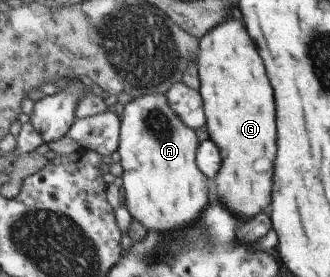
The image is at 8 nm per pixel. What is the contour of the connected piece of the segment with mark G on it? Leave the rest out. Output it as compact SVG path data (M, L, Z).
M231 17L209 31L200 41L197 63L208 134L223 157L221 172L215 179L216 199L223 199L222 202L243 219L251 219L271 205L277 123L273 85L263 57L243 23Z

